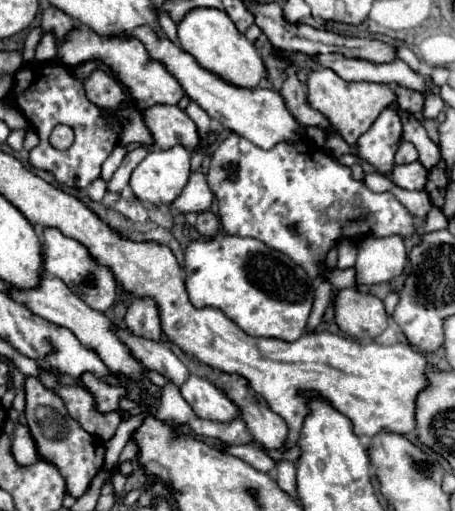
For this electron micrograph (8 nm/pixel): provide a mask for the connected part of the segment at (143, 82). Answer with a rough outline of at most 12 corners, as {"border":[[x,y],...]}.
{"border":[[78,26],[58,48],[64,66],[102,60],[138,110],[178,104],[178,82],[142,44]]}

